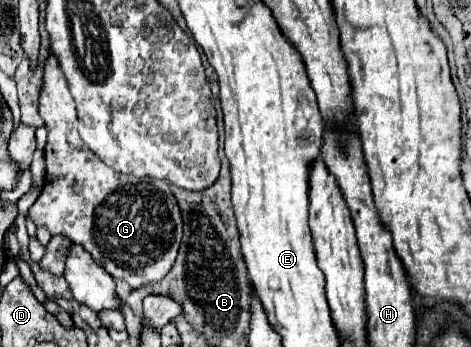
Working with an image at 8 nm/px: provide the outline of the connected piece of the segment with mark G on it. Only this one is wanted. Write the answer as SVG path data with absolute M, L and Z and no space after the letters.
M52 54L44 64L42 82L44 84L40 88L38 110L48 128L48 144L44 148L46 180L42 186L42 194L38 196L36 204L30 208L30 216L34 224L46 226L50 234L66 234L76 244L80 244L86 252L90 252L92 258L112 278L126 280L130 288L140 288L148 282L162 280L176 260L180 238L182 238L182 216L180 216L176 198L170 192L170 186L154 178L136 178L136 176L120 174L108 168L100 158L96 158L96 154L92 154L92 150L88 150L88 146L82 142L78 134L76 106L68 90L68 82L58 66L56 56Z

